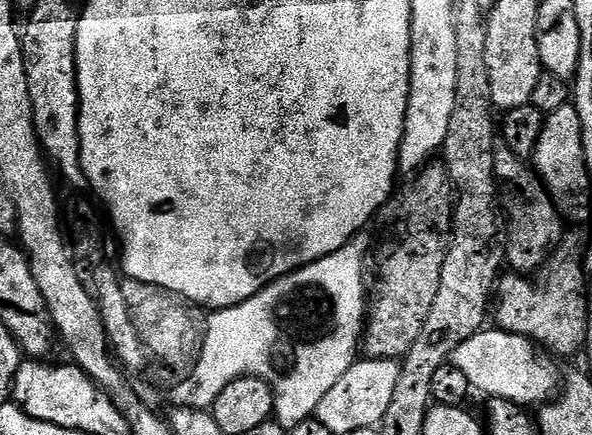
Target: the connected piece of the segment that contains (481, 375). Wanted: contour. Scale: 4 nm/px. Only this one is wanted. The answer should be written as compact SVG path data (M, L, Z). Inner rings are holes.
M493 330L477 331L454 350L452 362L456 369L461 369L468 376L470 386L477 394L479 391L490 399L512 401L527 409L533 408L533 403L545 404L559 390L559 372L557 375L546 364L547 356L523 335Z

